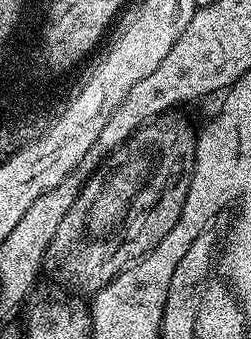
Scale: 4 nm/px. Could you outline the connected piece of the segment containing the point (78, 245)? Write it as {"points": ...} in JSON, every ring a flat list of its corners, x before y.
{"points":[[164,115,144,125,110,154,102,167,86,178,73,207,69,207,65,219,61,219,61,227,57,227,57,235,47,249,46,272,51,272,60,286,69,286,83,295,94,295,128,265,134,265,146,257,179,222,183,200,187,198,189,178,195,166,197,133,175,116]]}

